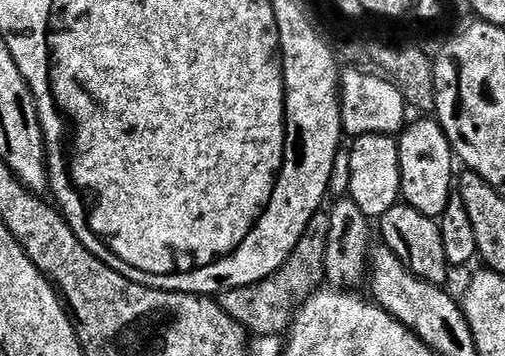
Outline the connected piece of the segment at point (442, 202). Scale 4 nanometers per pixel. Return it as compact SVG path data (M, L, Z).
M436 119L414 120L408 123L398 137L400 152L400 186L402 188L402 199L412 204L417 211L432 218L439 218L449 206L453 197L453 185L457 180L455 172L455 155L451 148L444 130Z

